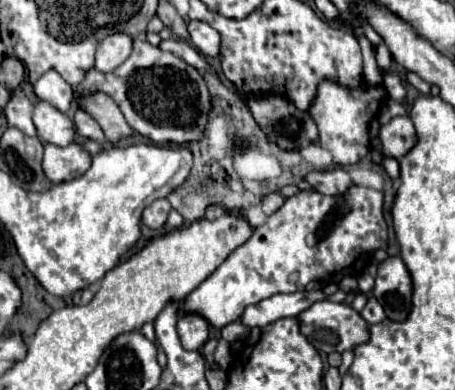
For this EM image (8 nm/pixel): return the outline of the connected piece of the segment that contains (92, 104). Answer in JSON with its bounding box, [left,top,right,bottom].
[77,93,133,143]

